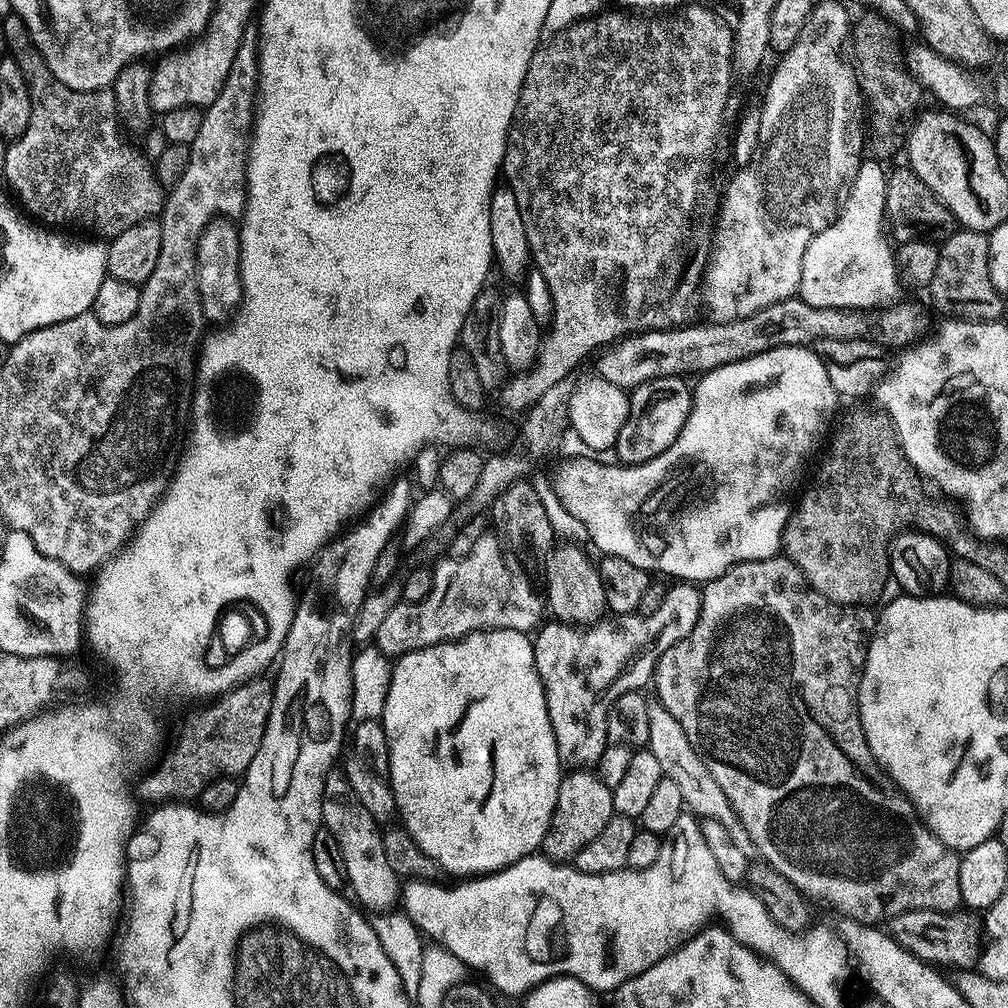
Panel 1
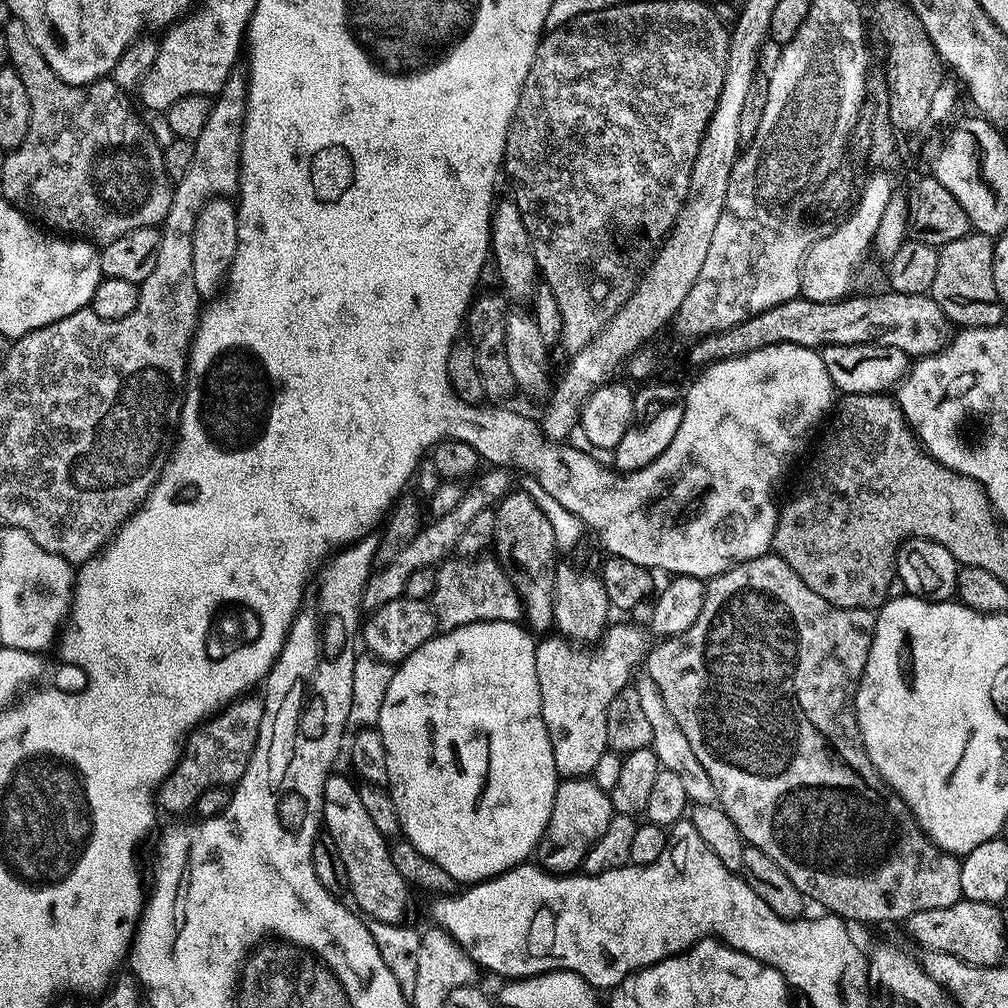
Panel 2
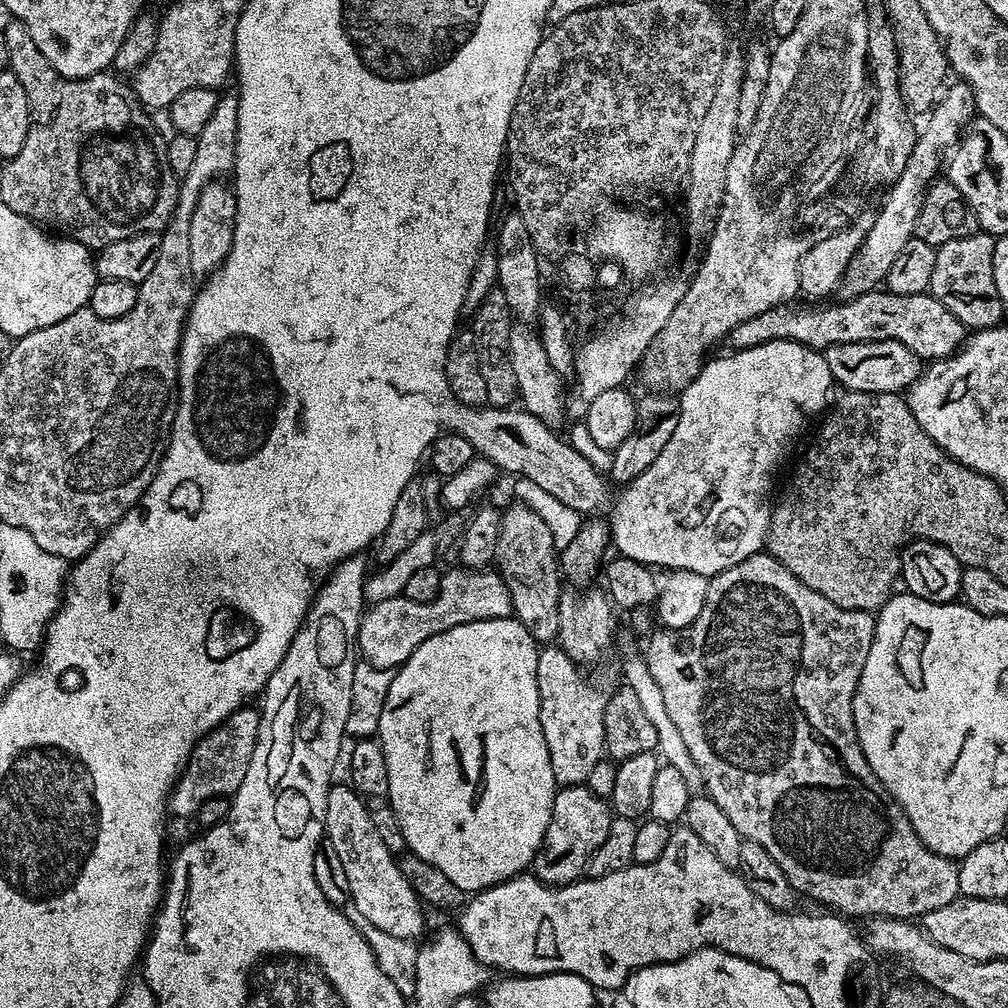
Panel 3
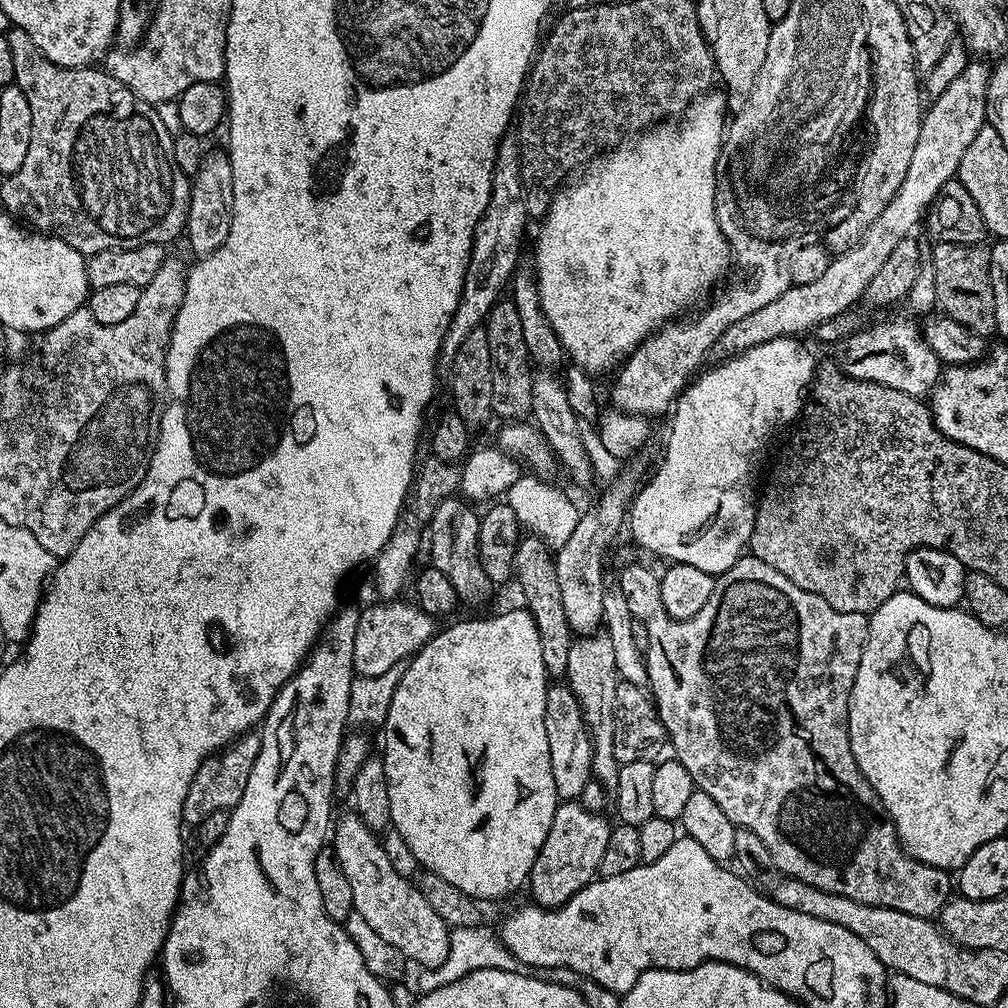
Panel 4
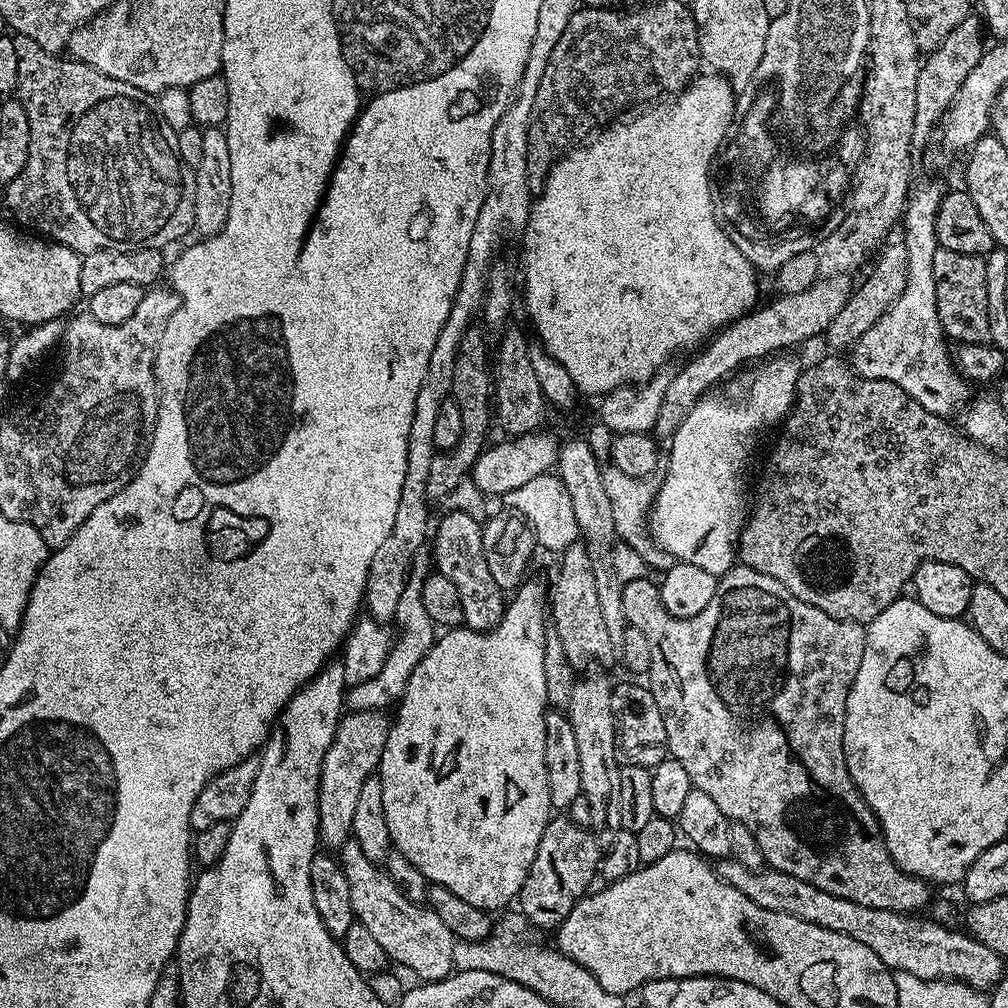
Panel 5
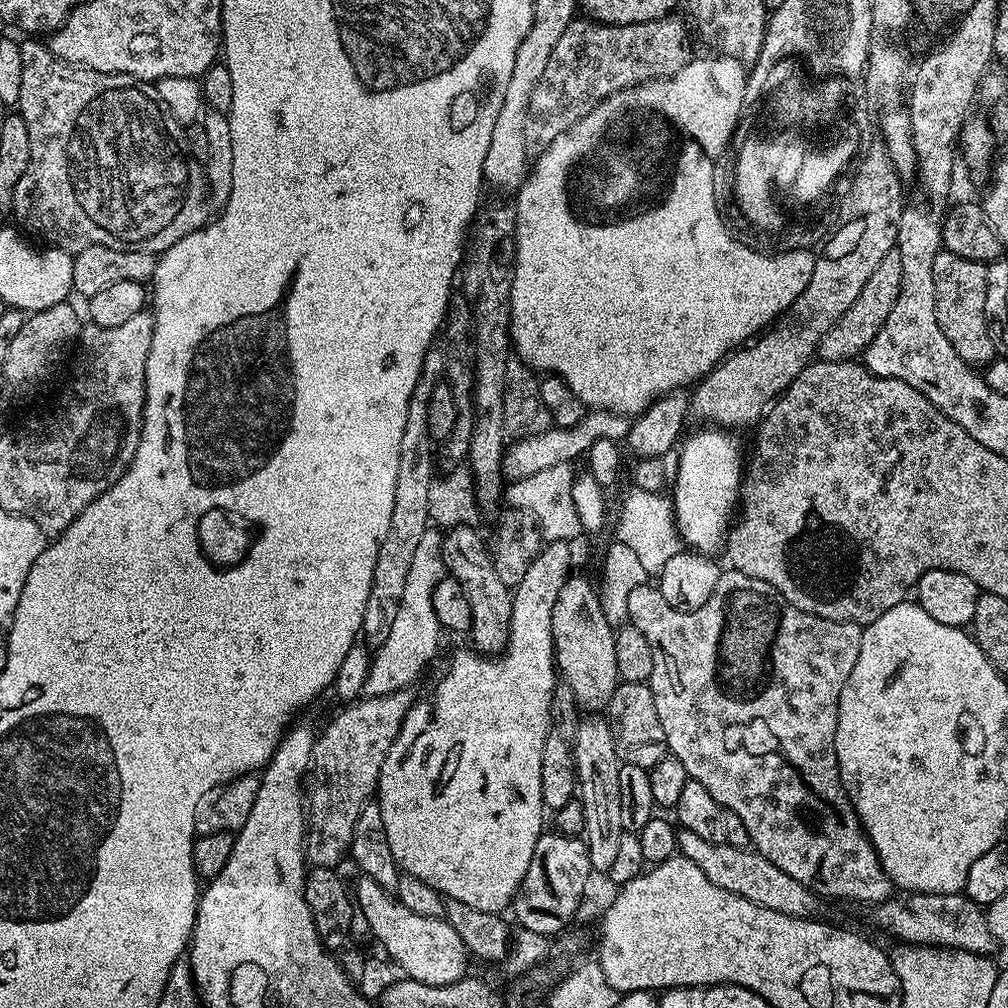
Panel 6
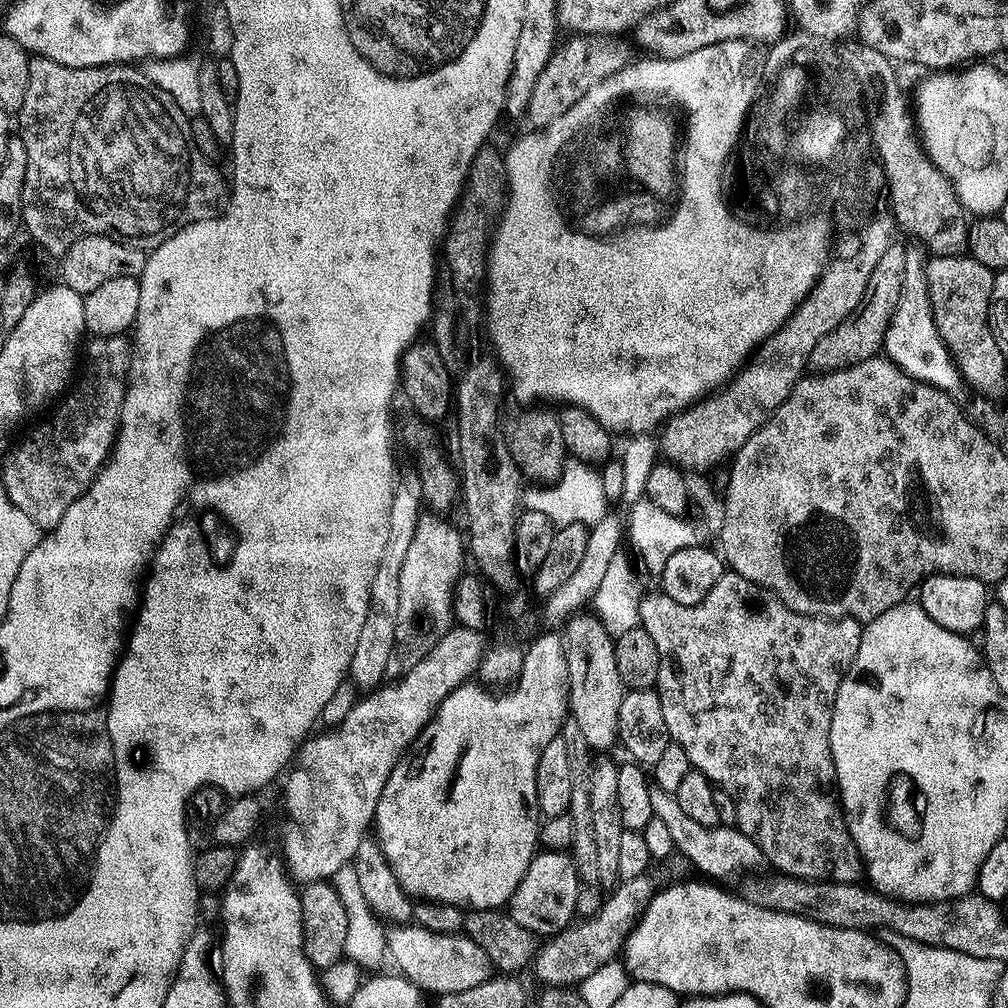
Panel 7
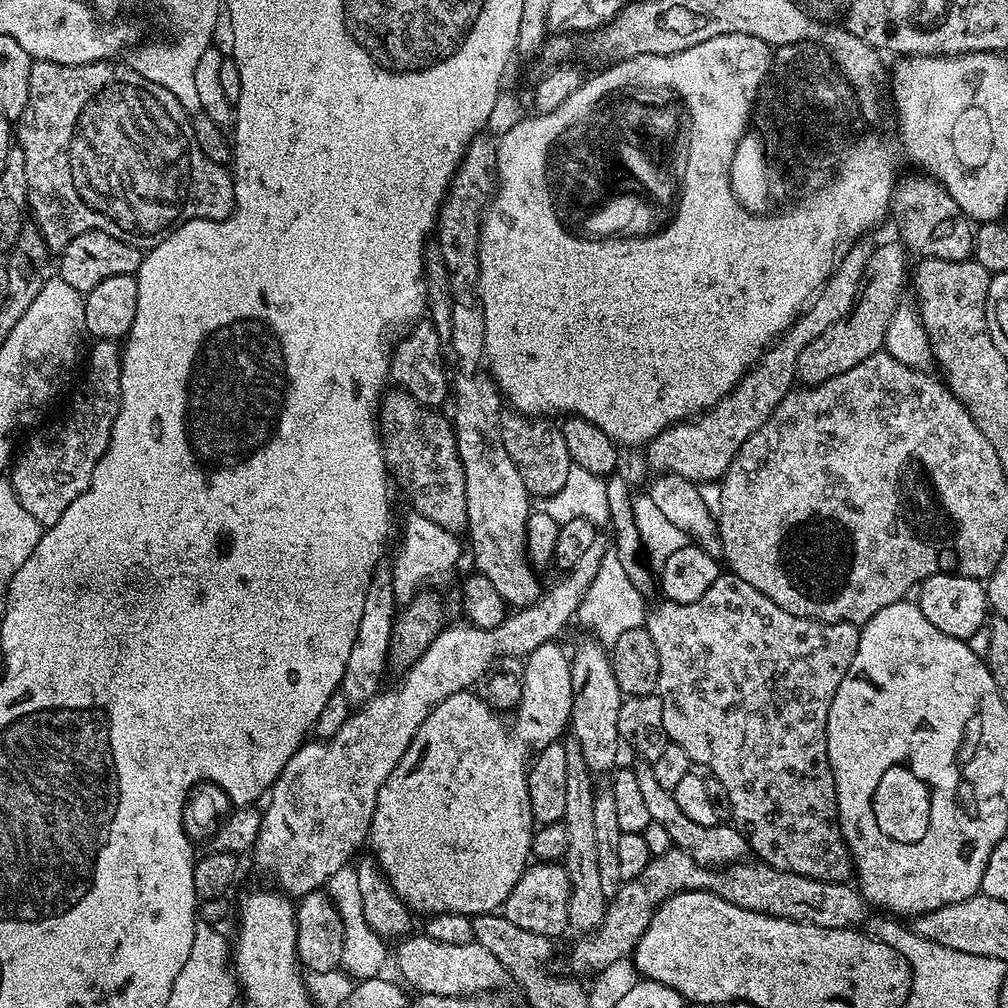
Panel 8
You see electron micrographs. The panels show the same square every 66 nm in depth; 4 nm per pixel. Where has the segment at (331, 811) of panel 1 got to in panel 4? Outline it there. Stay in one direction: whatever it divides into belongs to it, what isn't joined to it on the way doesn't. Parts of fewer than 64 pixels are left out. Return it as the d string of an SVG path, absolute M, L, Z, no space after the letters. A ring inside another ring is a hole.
M355 811L337 819L330 836L330 846L336 851L342 874L350 882L350 891L354 893L354 911L366 918L367 924L390 942L394 950L404 955L405 961L420 964L421 969L436 969L444 962L447 948L450 946L449 927L434 909L422 898L419 888L409 877L398 874L386 858L381 837L371 832Z

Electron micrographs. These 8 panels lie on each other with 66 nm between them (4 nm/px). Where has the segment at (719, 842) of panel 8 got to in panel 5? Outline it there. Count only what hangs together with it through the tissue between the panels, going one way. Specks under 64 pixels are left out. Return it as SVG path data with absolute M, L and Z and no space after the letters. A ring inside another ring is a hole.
M731 858L721 859L715 865L715 870L727 884L734 886L734 890L742 890L742 894L746 894L750 902L778 914L802 918L802 922L814 922L814 926L846 934L846 938L854 938L854 942L870 946L870 950L874 950L874 954L882 958L887 968L896 972L914 974L923 980L961 980L963 984L981 990L995 988L1001 976L1005 975L1005 957L990 950L990 946L978 942L975 936L963 931L955 932L955 927L926 918L918 920L919 917L903 912L862 906L858 902L826 894L826 890L818 890L818 886L810 886L810 882L794 878L794 874L748 869Z

